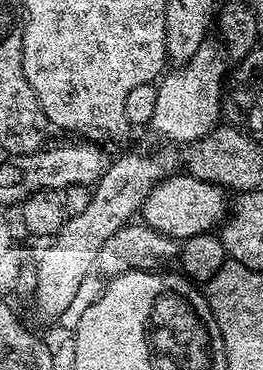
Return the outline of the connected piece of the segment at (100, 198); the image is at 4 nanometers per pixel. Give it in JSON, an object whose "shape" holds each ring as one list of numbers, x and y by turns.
{"shape":[[128,152,105,167,94,185,89,206,80,214,65,219,59,234,51,237,49,244,52,245,41,254,40,261,35,261,37,282,30,299,36,307,38,319,55,321,61,316,66,306,70,305,82,278,93,271,98,250,102,250,102,242,106,242,114,230,122,230,122,226,135,217,132,215,141,211,144,199,165,175,166,169,158,157,143,156,140,152]]}

